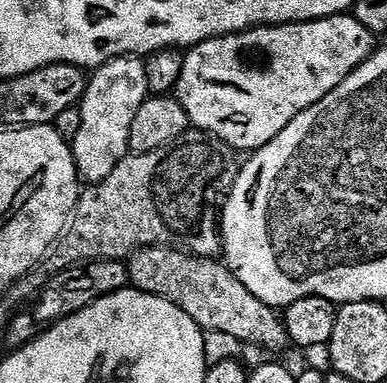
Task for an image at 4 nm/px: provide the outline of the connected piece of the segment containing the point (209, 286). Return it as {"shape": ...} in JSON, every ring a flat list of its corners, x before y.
{"shape":[[170,245,143,247,129,256,128,279,137,290,164,297,184,309,203,332,219,331,230,339,239,339,239,344,255,343,267,353,291,346,283,316,264,301,252,297,225,262,200,259]]}

